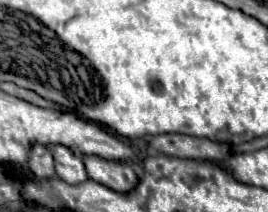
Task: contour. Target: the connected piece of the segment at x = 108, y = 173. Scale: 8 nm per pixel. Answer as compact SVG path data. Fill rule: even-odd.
M84 157L84 165L94 181L108 185L108 189L116 189L116 193L128 193L128 189L136 185L138 173L132 165L104 161L100 157Z

